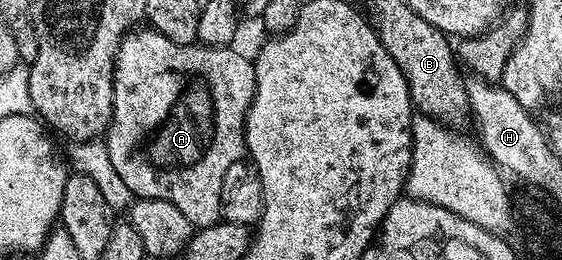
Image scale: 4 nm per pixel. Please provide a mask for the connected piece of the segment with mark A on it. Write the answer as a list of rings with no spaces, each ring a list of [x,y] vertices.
[[[138,27],[122,38],[122,42],[118,44],[118,55],[114,58],[112,119],[104,134],[108,159],[112,161],[117,174],[124,179],[125,186],[135,198],[164,199],[164,203],[172,203],[172,207],[177,207],[195,227],[216,225],[222,220],[220,187],[224,183],[224,171],[228,171],[228,167],[232,167],[232,163],[243,160],[246,153],[246,116],[254,101],[256,75],[253,60],[249,56],[246,58],[244,54],[237,53],[236,50],[237,48],[234,47],[220,45],[172,43],[172,39],[168,39],[163,33],[156,32],[153,27]]]

